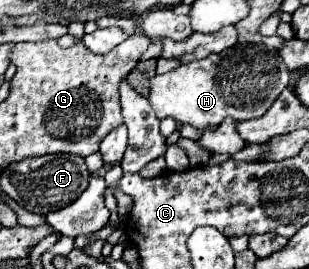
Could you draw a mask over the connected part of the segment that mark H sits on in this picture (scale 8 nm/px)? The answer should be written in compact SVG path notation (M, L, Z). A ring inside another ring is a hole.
M236 43L218 55L180 63L164 75L154 75L150 79L148 101L158 119L172 117L176 123L190 123L196 129L204 129L220 125L226 117L246 121L264 115L288 83L290 73L276 49L262 43Z

